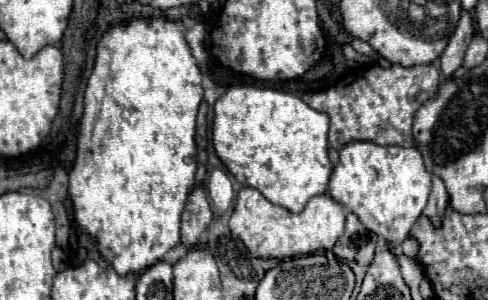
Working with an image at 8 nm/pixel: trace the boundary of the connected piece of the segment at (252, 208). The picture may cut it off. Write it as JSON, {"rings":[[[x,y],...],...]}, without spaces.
{"rings":[[[244,187],[236,197],[236,205],[230,217],[230,231],[238,235],[254,257],[296,257],[316,251],[328,251],[342,235],[346,223],[346,207],[334,201],[328,193],[316,195],[308,201],[302,213],[290,213],[284,207],[272,205],[258,189]]]}

